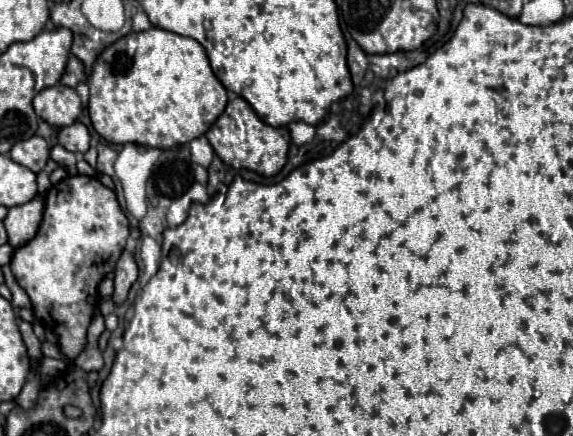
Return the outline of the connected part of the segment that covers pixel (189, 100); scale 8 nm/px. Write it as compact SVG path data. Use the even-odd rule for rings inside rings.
M163 28L131 32L97 56L89 74L89 116L93 128L111 144L141 144L149 148L173 148L203 136L227 104L227 90L215 78L205 48L193 40Z

